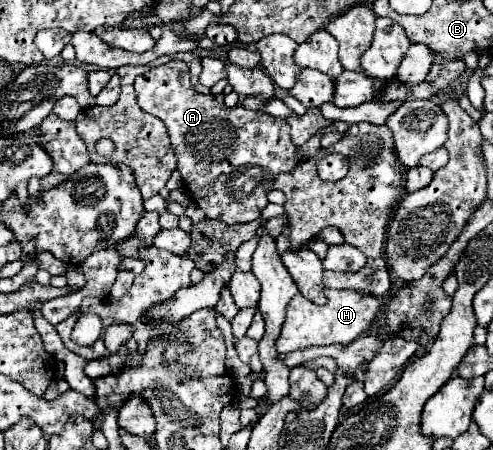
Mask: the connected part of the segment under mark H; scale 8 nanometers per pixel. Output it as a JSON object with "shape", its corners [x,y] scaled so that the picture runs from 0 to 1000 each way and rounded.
{"shape":[[[657,642],[657,656],[665,660],[665,673],[653,682],[641,673],[629,673],[613,656],[600,656],[588,669],[588,682],[580,687],[580,713],[572,722],[572,740],[560,758],[564,784],[588,784],[588,780],[625,776],[637,767],[669,767],[669,762],[710,767],[718,753],[730,749],[734,736],[746,731],[746,722],[755,718],[755,709],[771,687],[771,669],[759,656],[738,656],[710,642],[694,642],[694,647]]]}

